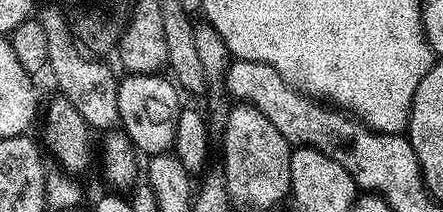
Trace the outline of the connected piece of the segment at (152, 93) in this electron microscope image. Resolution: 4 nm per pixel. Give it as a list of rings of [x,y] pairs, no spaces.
[[[129,73],[119,78],[116,94],[119,128],[132,140],[136,149],[148,157],[169,152],[174,143],[174,135],[178,131],[178,115],[182,108],[181,94],[177,86],[164,75]]]

